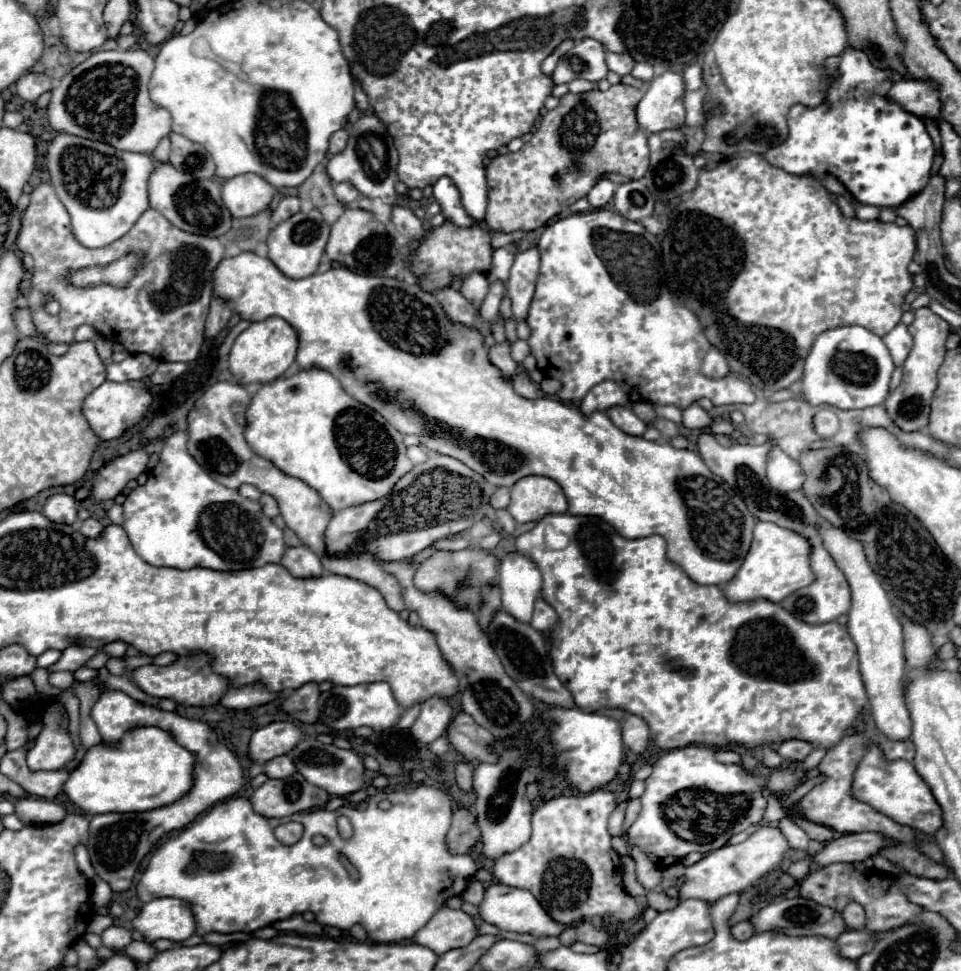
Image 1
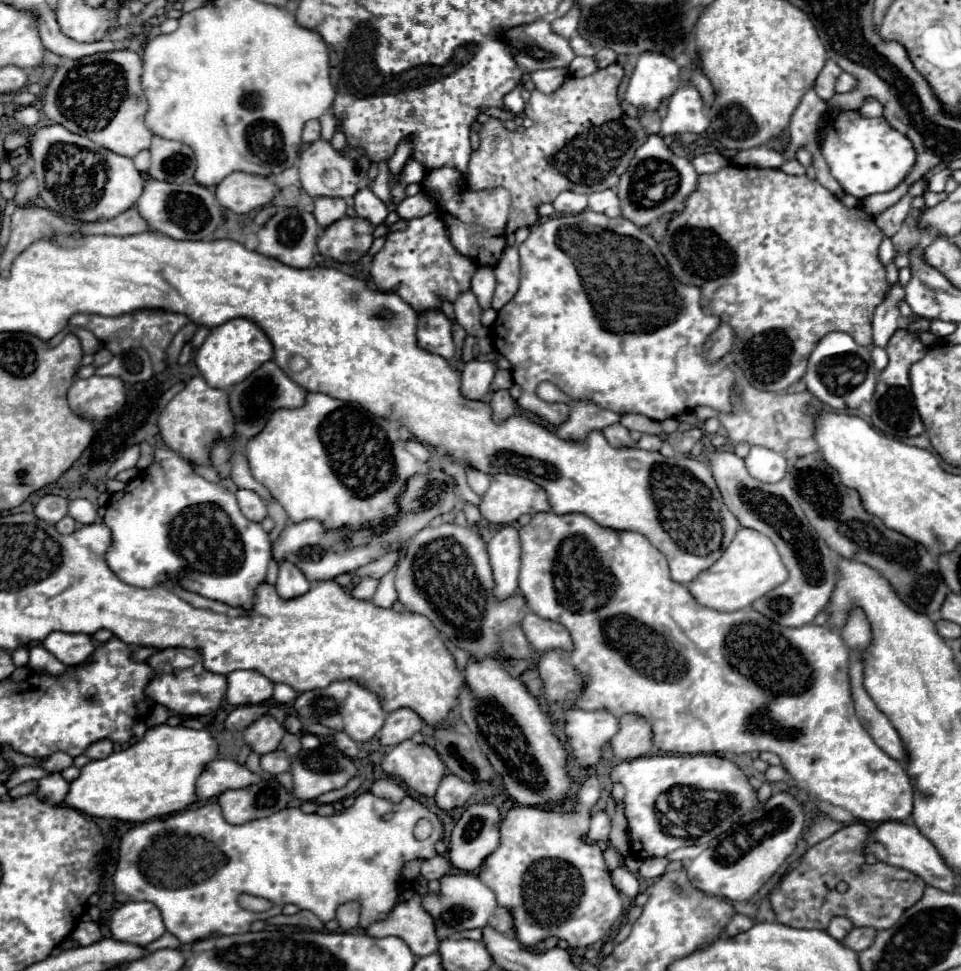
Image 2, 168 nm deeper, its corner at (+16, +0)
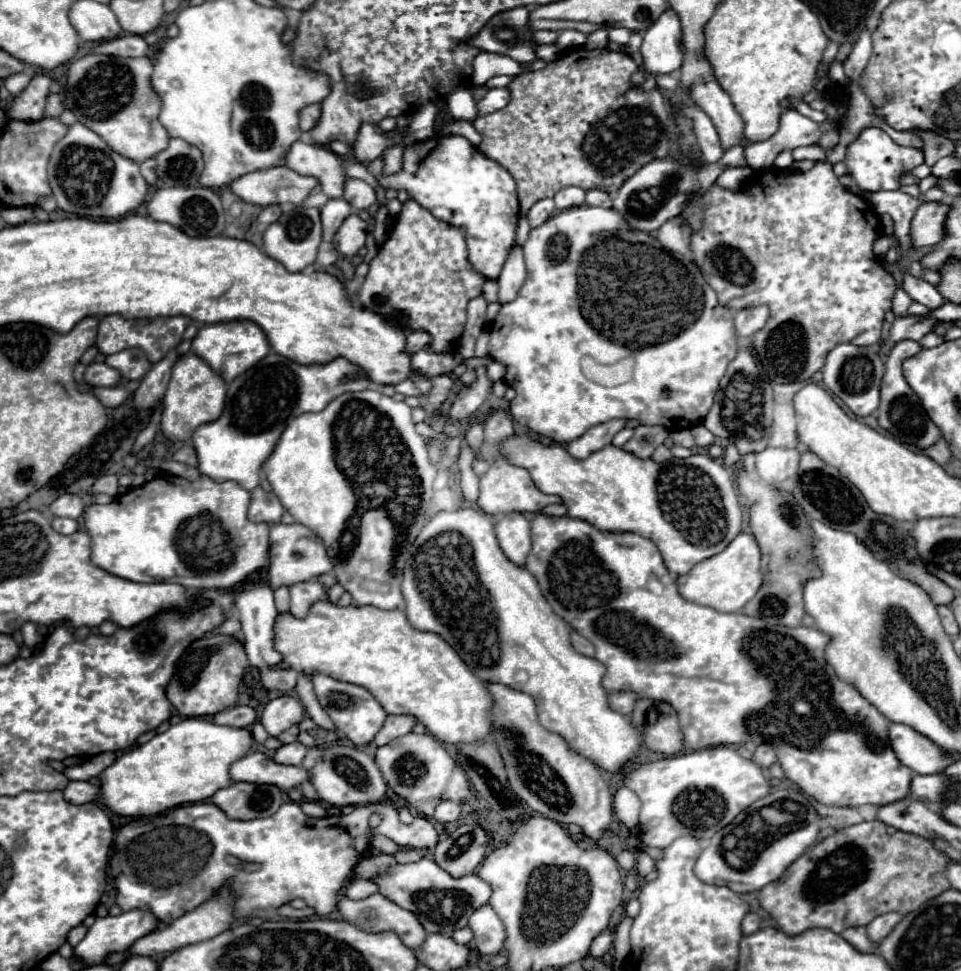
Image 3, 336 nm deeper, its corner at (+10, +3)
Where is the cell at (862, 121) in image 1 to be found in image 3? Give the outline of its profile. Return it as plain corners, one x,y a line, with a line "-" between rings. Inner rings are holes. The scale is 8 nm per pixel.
866,127
860,131
860,135
848,145
844,165
848,173
854,177
856,185
862,191
894,191
900,189
900,179
906,175
912,175
912,171
924,163
924,153
916,147
902,147
894,143
882,129
878,127

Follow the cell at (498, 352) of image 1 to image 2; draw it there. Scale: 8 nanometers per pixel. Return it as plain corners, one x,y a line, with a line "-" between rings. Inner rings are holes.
478,360
466,362
460,378
462,396
468,400
482,400
488,394
494,374
496,368
492,362
478,362

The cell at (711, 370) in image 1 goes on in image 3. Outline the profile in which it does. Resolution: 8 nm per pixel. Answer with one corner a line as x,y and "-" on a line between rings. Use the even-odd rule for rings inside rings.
754,307
754,309
742,309
734,317
734,327
736,327
736,337
752,337
756,331
764,327
768,319
768,309
766,307

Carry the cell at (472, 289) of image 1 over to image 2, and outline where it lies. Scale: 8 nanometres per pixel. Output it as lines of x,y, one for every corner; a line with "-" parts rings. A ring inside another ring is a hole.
464,292
458,296
458,300
454,302
454,314
456,314
456,320
458,324
466,330
466,334
470,336
482,336
484,334
484,328
480,324
480,306
478,306
478,300
472,292

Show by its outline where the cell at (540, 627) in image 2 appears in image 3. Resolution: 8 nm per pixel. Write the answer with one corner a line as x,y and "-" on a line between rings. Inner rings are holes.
572,631
572,633
570,633
570,641
572,641
572,647
574,647
578,653
582,653
582,655
586,655
586,657
594,657
594,647
592,647
592,643
590,643
588,639
584,639
578,631

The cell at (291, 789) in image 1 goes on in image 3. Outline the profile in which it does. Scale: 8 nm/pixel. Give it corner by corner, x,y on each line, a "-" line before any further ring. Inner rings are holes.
232,783
230,787
218,789
212,795
212,803
218,805
230,819
258,819
258,817
270,817
284,801
284,791
274,785
256,785
256,783

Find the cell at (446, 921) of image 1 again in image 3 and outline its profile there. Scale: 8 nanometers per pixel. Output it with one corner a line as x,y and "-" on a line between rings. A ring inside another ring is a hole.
378,893
360,901
340,897
338,909
348,923
362,931
398,933
402,943
410,949
418,949
422,945
422,939
426,939
428,935
412,911
406,911
404,907
390,903
390,899
382,899
382,895

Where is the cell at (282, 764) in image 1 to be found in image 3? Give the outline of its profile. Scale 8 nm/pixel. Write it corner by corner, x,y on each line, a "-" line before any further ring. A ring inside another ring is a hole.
298,741
294,743
288,743
288,745
282,745
280,749
276,749
274,753
274,761
276,763
282,763
282,765
300,765
304,755
306,755
306,747

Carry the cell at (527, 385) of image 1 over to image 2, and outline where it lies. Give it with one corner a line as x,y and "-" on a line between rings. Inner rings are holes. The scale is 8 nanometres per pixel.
508,390
494,392
492,394
492,400
490,400
490,408
492,408
494,422
504,422
512,414
516,414
516,402
510,398
510,392

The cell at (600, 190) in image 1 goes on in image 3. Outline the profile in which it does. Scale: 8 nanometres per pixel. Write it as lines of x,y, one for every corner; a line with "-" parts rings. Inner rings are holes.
564,187
554,195
554,203
560,211
584,205
586,203
586,191
580,187

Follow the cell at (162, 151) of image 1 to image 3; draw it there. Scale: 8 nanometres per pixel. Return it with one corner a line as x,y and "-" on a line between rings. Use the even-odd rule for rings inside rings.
154,159
142,161
142,163
140,163
140,173
142,173
142,177
144,177
150,185
156,185
158,177
156,177
156,163
154,163

